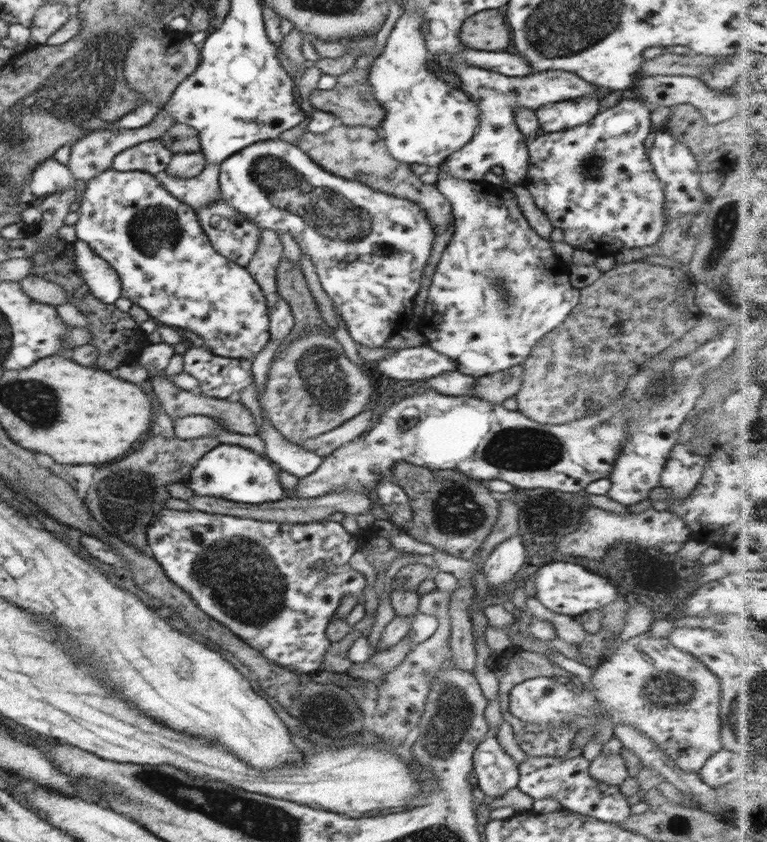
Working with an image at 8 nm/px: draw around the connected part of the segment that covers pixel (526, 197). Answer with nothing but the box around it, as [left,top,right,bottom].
[502,182,553,241]

